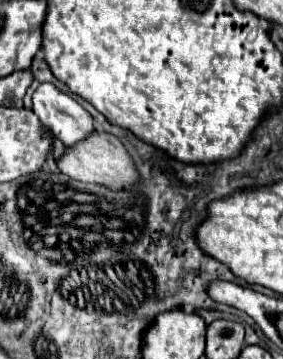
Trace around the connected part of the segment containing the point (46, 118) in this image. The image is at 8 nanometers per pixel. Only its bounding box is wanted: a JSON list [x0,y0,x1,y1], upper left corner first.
[32,83,94,145]

